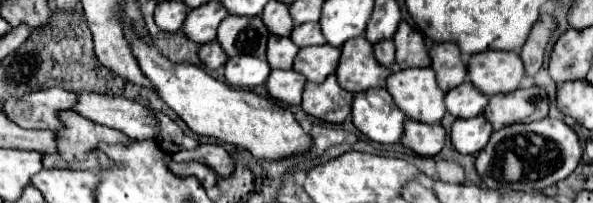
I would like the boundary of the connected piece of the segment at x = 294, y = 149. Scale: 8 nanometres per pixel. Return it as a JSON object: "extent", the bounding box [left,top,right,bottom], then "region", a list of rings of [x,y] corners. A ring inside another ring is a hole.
{"extent":[126,31,312,161],"region":[[[128,31],[126,35],[130,37],[132,51],[138,59],[142,73],[154,83],[164,103],[172,107],[196,135],[206,135],[224,143],[232,143],[250,151],[256,159],[262,161],[278,161],[284,157],[302,155],[312,147],[310,135],[302,131],[300,123],[294,119],[288,107],[264,99],[252,91],[234,89],[222,81],[216,81],[200,67],[192,67],[188,63],[174,65],[152,43],[142,41],[136,35],[132,37],[132,31]]]}

